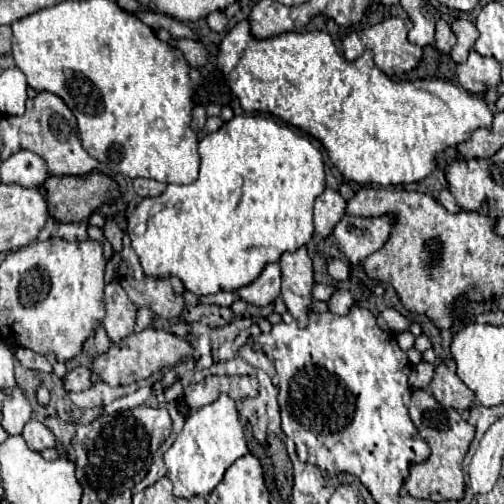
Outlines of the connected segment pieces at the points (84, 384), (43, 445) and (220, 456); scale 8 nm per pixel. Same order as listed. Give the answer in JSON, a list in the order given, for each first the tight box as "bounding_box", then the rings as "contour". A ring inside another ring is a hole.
[{"bounding_box":[62,367,94,391],"contour":[[[76,367],[66,373],[62,383],[66,391],[84,391],[94,383],[94,375],[88,367]]]},{"bounding_box":[22,421,56,451],"contour":[[[28,421],[22,431],[22,437],[26,439],[26,445],[32,451],[44,451],[56,445],[56,437],[52,435],[52,431],[48,431],[48,427],[38,421]]]},{"bounding_box":[163,393,248,497],"contour":[[[222,393],[214,403],[194,411],[186,419],[184,429],[178,433],[172,447],[164,453],[163,460],[168,469],[168,479],[174,483],[174,495],[208,497],[214,491],[214,487],[222,481],[224,471],[246,453],[248,447],[236,405],[228,395]]]}]

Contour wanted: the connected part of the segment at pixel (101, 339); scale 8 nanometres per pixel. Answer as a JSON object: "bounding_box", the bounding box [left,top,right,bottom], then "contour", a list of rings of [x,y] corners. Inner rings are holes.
{"bounding_box":[94,327,110,353],"contour":[[[102,327],[96,329],[96,333],[94,333],[94,343],[96,343],[98,353],[108,351],[108,347],[110,347],[110,339],[108,339],[108,335],[106,335],[106,331],[104,331]]]}

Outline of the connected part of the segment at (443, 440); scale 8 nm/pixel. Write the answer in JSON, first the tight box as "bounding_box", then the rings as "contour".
{"bounding_box":[404,389,474,501],"contour":[[[422,389],[412,391],[410,401],[410,417],[420,433],[420,437],[430,445],[432,453],[428,461],[410,467],[410,475],[404,481],[406,491],[416,499],[430,499],[430,501],[448,501],[448,499],[462,499],[464,497],[464,473],[462,473],[462,459],[474,439],[474,427],[460,417],[454,409],[444,409],[430,393]]]}

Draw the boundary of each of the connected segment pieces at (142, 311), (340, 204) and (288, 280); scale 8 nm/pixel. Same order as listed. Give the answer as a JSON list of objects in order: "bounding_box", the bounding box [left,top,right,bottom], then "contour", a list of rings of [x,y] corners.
[{"bounding_box":[136,307,156,329],"contour":[[[140,307],[138,309],[138,321],[136,321],[136,329],[146,329],[152,325],[156,313],[154,311],[148,311],[148,307]]]},{"bounding_box":[314,187,346,237],"contour":[[[326,187],[322,195],[316,197],[314,227],[320,237],[326,237],[328,233],[332,233],[334,225],[344,217],[344,207],[346,207],[346,201],[340,197],[338,191],[330,187]]]},{"bounding_box":[280,247,316,327],"contour":[[[300,247],[294,253],[284,253],[280,257],[282,267],[282,301],[288,307],[288,313],[294,317],[300,327],[308,325],[310,307],[316,303],[312,297],[312,261],[306,253],[306,247]]]}]

